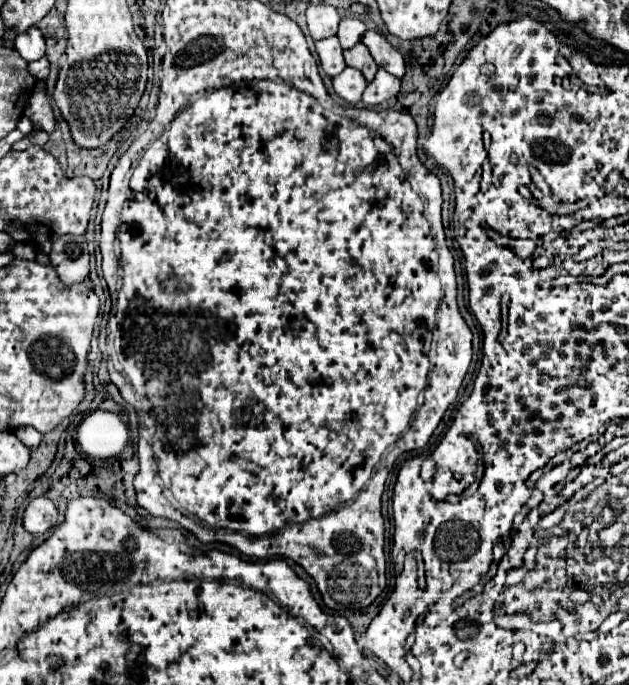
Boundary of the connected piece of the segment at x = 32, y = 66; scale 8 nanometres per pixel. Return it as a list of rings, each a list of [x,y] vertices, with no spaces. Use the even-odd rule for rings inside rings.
[[[42,57],[42,59],[38,59],[38,61],[28,63],[28,73],[34,77],[36,85],[38,85],[38,83],[46,83],[46,79],[48,79],[48,59]]]

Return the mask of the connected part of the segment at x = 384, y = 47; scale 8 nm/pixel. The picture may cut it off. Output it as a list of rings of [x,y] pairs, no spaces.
[[[366,31],[362,43],[368,47],[368,51],[372,53],[378,67],[382,67],[388,73],[392,73],[394,77],[402,79],[402,75],[404,75],[404,57],[386,41],[386,37],[382,37],[376,31]]]

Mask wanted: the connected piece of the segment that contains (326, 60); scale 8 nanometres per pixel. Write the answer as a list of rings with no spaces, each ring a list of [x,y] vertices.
[[[338,37],[316,41],[316,51],[318,51],[318,57],[320,57],[320,65],[322,65],[322,69],[328,77],[334,77],[334,75],[338,75],[346,69]]]

